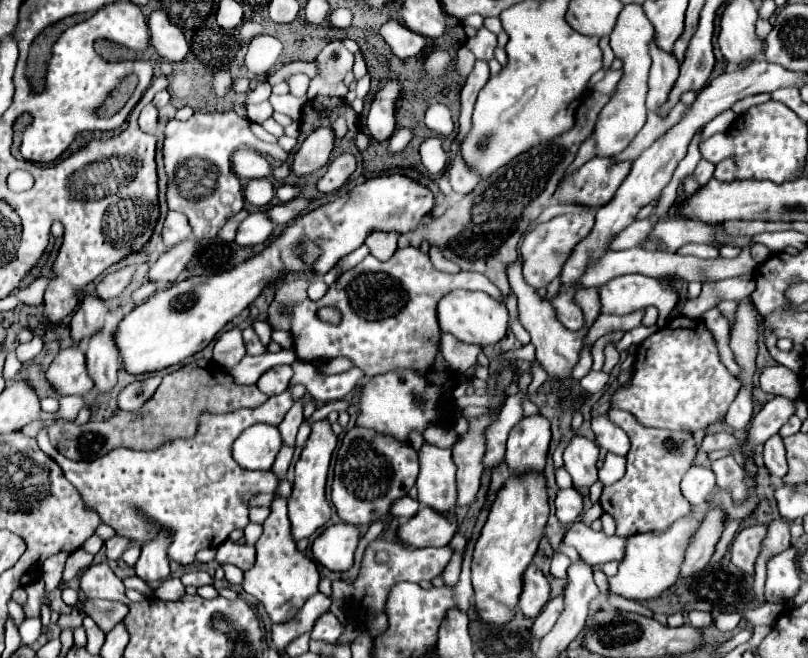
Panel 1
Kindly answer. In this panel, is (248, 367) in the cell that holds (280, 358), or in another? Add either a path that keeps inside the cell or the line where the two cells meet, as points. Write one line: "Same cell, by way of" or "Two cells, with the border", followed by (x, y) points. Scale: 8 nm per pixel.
Same cell, by way of (250, 370)

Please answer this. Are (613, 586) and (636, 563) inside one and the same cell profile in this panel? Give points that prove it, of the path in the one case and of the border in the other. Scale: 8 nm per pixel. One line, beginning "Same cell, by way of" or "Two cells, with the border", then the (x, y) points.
Same cell, by way of (625, 575)

